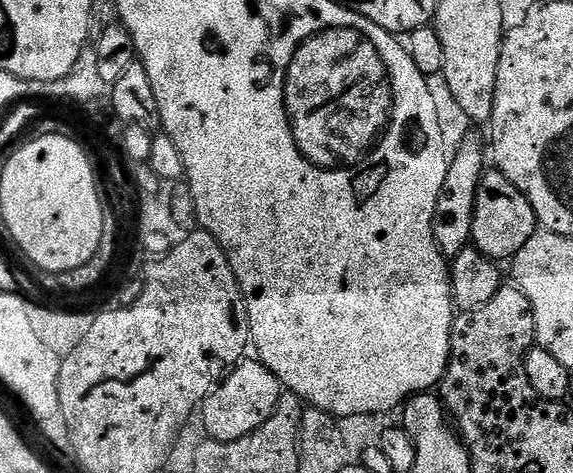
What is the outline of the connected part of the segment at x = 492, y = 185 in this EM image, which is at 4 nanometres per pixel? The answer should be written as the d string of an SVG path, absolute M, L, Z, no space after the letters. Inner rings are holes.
M498 171L484 172L477 199L475 200L475 214L473 215L473 231L471 239L474 248L480 249L486 257L490 257L496 263L513 259L529 243L529 239L537 232L535 212L517 187L505 179L505 175Z

